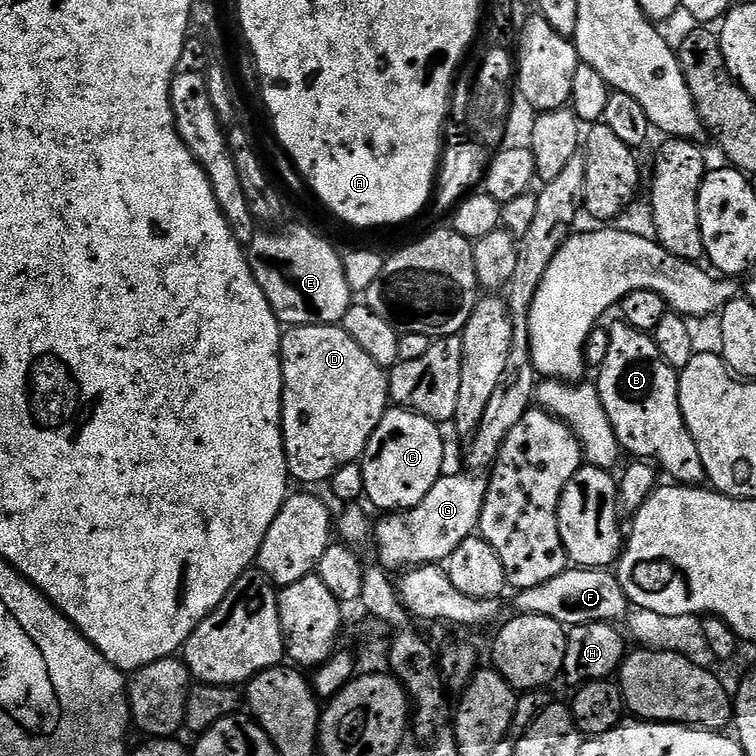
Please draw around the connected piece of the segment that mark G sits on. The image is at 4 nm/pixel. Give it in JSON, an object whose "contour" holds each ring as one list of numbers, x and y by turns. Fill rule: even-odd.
{"contour":[[465,474,466,476,448,475,441,475,440,480,434,482,430,494,426,494,426,498,422,498,422,502,418,502,418,506,411,509,410,515,396,514,391,517,392,564,396,568,400,568,399,570,415,568,421,564,446,562,450,558,450,554,454,554,454,550,458,550,458,546,462,546,462,542,466,542,466,538,479,529,482,506,486,502,487,479,480,474]]}

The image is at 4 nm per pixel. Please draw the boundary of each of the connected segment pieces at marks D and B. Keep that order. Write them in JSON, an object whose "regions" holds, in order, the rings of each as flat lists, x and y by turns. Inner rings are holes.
{"regions":[[[302,324,289,327,280,338,280,365,282,366,282,382,284,383,284,405,282,406,280,422,284,430,284,453,288,463,288,475,295,483,297,480,300,486,320,484,323,480,324,483,331,481,332,476,338,470,342,470,342,466,357,463,363,457,378,422,382,422,385,412,388,411,390,407,388,372,380,368,378,362,374,362,374,358,370,358,370,354,366,354,366,350,362,350,362,346,358,346,358,342,354,342,354,338,350,338,350,334,346,334,346,330,342,326,334,324]],[[617,322,608,328,610,350,606,362,598,370,594,380,600,392,602,406,609,415,610,425,621,449,632,458,655,462,672,475,671,479,681,486,700,486,705,483,702,458,694,438,682,418,677,369,662,358,656,341,647,332,640,332,629,324]]]}

